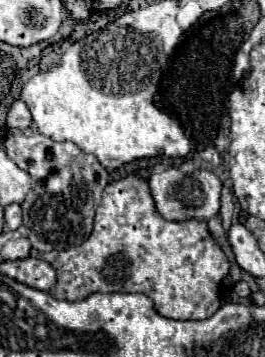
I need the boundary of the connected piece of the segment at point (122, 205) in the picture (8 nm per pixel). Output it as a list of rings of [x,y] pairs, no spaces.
[[[127,175],[125,179],[121,181],[115,181],[115,183],[109,183],[103,191],[103,199],[97,207],[97,215],[95,215],[95,225],[93,225],[93,233],[91,237],[81,245],[81,247],[75,247],[75,249],[65,249],[65,251],[53,251],[53,253],[37,253],[37,251],[31,251],[31,257],[41,257],[45,261],[49,261],[53,265],[53,269],[57,271],[57,285],[49,291],[55,299],[65,299],[65,301],[81,301],[85,299],[87,295],[91,293],[145,293],[147,297],[151,297],[155,301],[155,309],[163,315],[163,317],[169,317],[169,319],[209,319],[219,307],[221,307],[221,299],[219,299],[219,287],[221,287],[221,281],[227,277],[229,273],[229,259],[227,255],[221,251],[221,247],[215,243],[213,235],[209,233],[209,227],[207,227],[207,221],[205,219],[187,219],[187,221],[167,221],[165,217],[161,217],[155,209],[155,201],[153,201],[153,195],[151,195],[151,189],[149,189],[149,183],[147,179],[141,179],[137,175]]]

